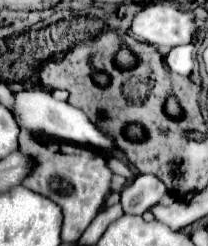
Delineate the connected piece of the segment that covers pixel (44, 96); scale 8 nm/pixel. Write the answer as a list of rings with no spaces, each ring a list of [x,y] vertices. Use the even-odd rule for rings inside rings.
[[[32,88],[32,90],[24,90],[16,94],[16,112],[18,112],[18,124],[22,124],[24,128],[28,128],[34,136],[36,134],[46,134],[48,138],[56,138],[56,140],[64,140],[64,142],[78,142],[78,144],[86,144],[90,148],[102,150],[102,152],[112,152],[116,150],[116,144],[110,136],[106,136],[100,128],[96,128],[90,118],[76,106],[68,104],[68,102],[60,102],[56,100],[50,92],[40,90],[40,88]]]

